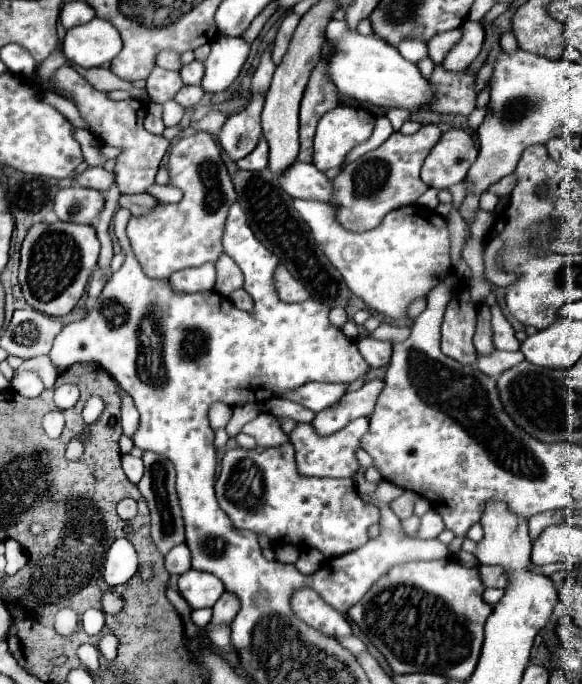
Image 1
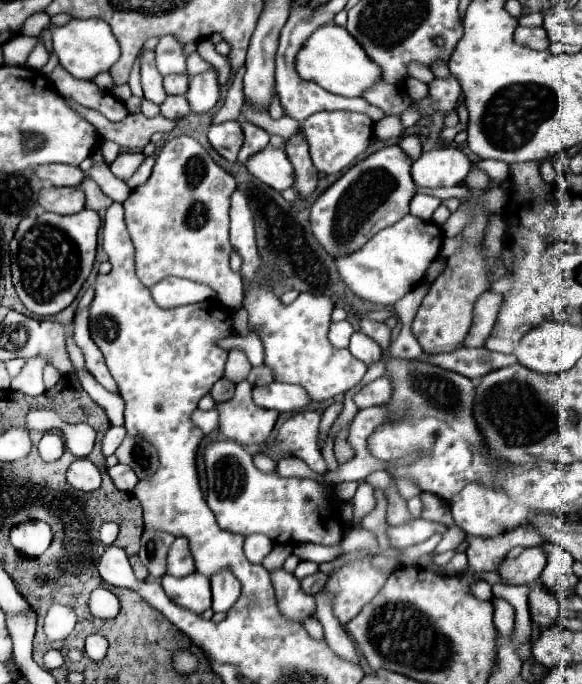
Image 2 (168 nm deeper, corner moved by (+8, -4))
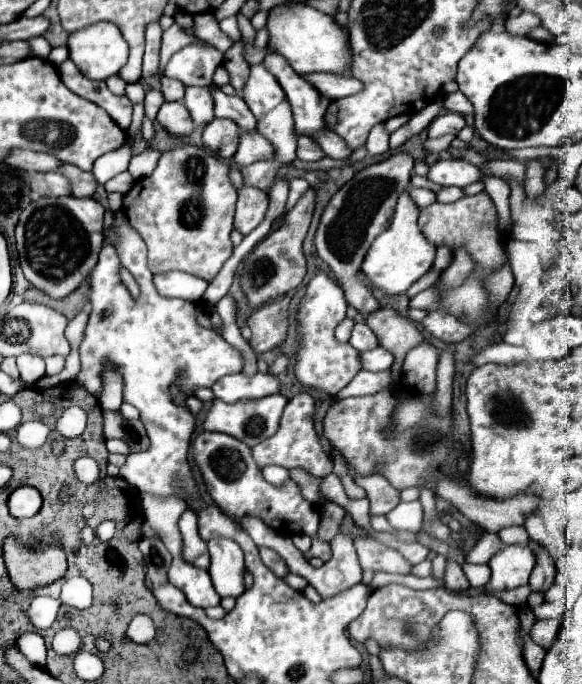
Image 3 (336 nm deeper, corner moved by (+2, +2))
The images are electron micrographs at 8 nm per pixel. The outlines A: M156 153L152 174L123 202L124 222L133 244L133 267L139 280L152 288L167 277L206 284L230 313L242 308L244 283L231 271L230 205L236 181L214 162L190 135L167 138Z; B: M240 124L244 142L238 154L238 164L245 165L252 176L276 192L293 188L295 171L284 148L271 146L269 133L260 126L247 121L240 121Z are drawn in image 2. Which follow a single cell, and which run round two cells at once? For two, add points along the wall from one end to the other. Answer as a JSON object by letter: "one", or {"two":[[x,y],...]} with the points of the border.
{"A":"one","B":{"two":[[270,145],[254,152],[244,164]]}}

